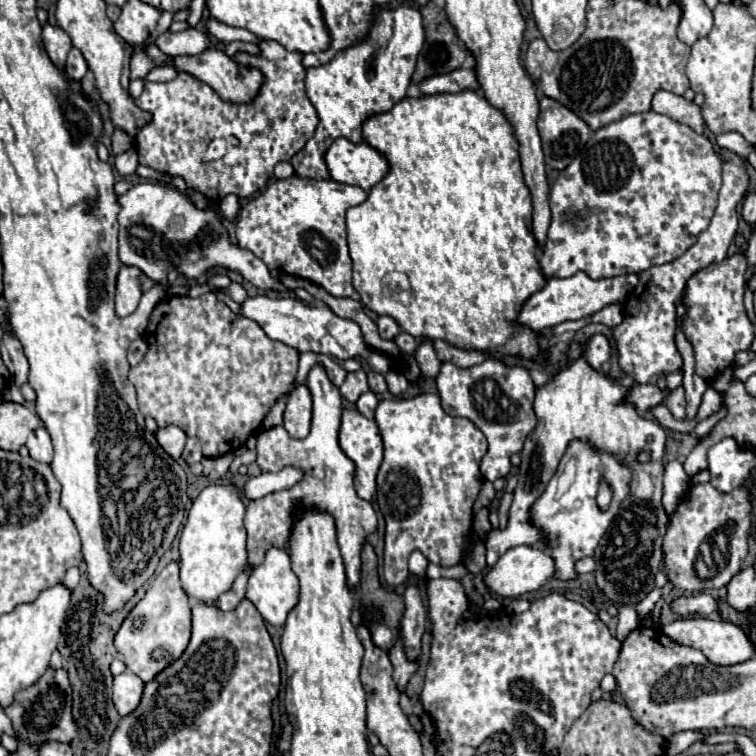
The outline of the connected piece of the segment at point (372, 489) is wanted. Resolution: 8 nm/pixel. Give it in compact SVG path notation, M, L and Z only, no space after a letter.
M346 408L340 426L340 446L356 464L356 492L364 500L376 494L376 474L382 462L382 438L374 420L364 418L358 410Z

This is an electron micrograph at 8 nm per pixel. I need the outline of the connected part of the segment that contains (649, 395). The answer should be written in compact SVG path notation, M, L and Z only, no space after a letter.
M634 386L630 388L630 396L626 396L626 400L630 400L630 404L634 404L634 408L638 408L638 412L644 412L644 410L650 410L654 408L656 404L662 404L664 398L668 396L670 390L660 390L658 386Z

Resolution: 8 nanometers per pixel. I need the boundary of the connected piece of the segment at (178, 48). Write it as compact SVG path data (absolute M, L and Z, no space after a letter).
M186 28L182 32L164 32L158 40L156 46L166 52L168 56L198 56L204 50L212 46L210 36L202 30L196 28Z

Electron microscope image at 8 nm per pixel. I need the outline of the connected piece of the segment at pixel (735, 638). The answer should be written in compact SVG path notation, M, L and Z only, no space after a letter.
M680 618L680 620L674 620L666 626L662 626L662 632L678 644L700 650L716 666L740 664L740 662L746 662L754 656L754 648L750 644L750 640L746 638L746 634L738 626L724 622L724 620L714 622L714 620L708 620L708 618Z

